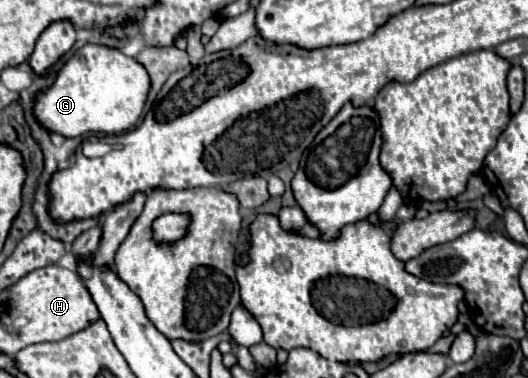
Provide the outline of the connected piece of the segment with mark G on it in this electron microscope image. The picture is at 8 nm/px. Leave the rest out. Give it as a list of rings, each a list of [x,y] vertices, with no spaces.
[[[85,45],[63,63],[53,85],[37,95],[33,115],[43,129],[63,137],[79,137],[83,133],[115,135],[131,129],[139,121],[149,87],[149,75],[135,59],[111,47]]]

